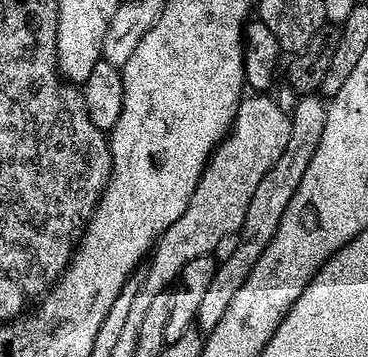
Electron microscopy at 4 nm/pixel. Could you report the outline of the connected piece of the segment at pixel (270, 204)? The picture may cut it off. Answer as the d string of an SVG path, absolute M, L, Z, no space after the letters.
M317 93L301 95L295 104L290 114L288 145L284 152L280 152L280 160L276 160L276 164L268 168L264 180L260 180L256 187L256 192L252 192L248 212L244 212L244 224L237 233L238 242L234 253L215 267L212 281L200 300L195 325L203 333L208 334L216 328L232 298L236 296L237 289L244 284L244 280L248 280L248 272L256 268L256 260L264 256L264 248L268 248L272 236L276 236L276 228L280 228L280 216L284 216L288 200L296 196L296 188L300 188L300 180L304 180L304 172L308 169L316 148L320 148L320 136L324 136L324 124L328 120L327 105L327 99Z

